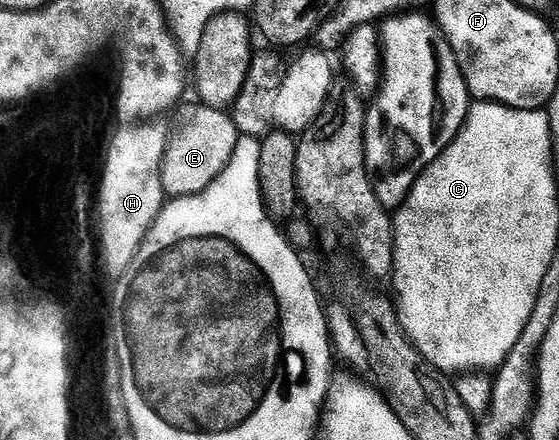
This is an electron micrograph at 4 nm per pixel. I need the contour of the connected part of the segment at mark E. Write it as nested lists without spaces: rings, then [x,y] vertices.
[[[200,106],[191,120],[180,129],[175,140],[168,144],[162,160],[163,189],[168,196],[199,195],[229,165],[239,144],[240,133],[226,110]]]

